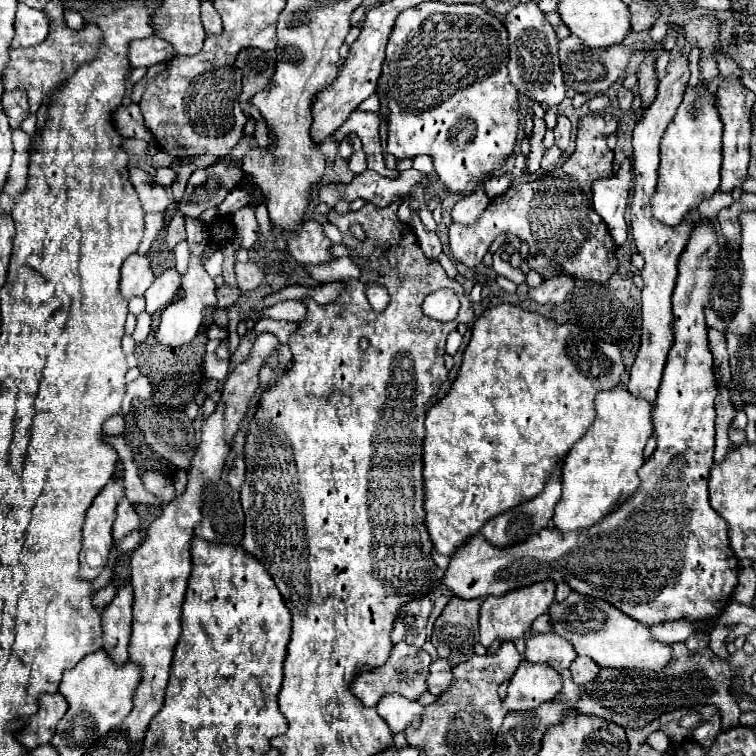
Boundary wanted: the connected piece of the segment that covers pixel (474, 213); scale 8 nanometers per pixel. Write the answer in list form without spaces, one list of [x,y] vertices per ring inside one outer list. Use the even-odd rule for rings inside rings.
[[[479,184],[471,194],[463,196],[463,198],[453,206],[453,212],[451,212],[453,222],[473,224],[473,222],[479,218],[479,214],[487,208],[489,202],[491,202],[491,200],[487,198],[483,184]]]

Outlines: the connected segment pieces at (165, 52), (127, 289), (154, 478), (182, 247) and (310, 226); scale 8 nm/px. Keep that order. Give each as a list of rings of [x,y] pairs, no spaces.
[[[151,36],[145,40],[133,40],[129,46],[129,60],[131,66],[145,66],[151,68],[155,64],[167,64],[175,58],[175,50],[165,40]]]
[[[131,254],[123,262],[123,266],[121,266],[121,294],[125,298],[143,296],[153,280],[155,280],[155,276],[151,272],[151,264],[149,264],[147,256]]]
[[[145,472],[143,474],[143,486],[145,490],[149,490],[151,494],[155,494],[157,498],[161,498],[165,504],[167,500],[173,500],[175,498],[175,488],[173,488],[173,482],[157,472]]]
[[[179,242],[173,252],[175,252],[175,260],[177,260],[177,266],[175,268],[183,276],[185,270],[187,270],[187,262],[189,262],[189,248],[187,248],[185,242]]]
[[[303,222],[297,232],[285,234],[285,242],[299,264],[323,264],[333,260],[329,252],[331,240],[323,234],[321,224],[317,222]]]

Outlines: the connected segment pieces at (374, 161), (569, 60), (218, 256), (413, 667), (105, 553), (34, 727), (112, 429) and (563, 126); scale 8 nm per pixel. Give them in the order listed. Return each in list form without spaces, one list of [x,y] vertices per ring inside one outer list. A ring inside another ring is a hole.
[[[355,110],[349,116],[349,120],[339,128],[339,132],[335,132],[335,141],[340,143],[344,136],[350,132],[357,134],[363,142],[363,152],[367,154],[367,168],[375,170],[377,174],[381,174],[385,178],[397,178],[397,170],[389,170],[383,162],[379,124],[381,124],[381,118],[377,112]]]
[[[571,34],[559,42],[559,60],[561,60],[561,70],[563,70],[563,80],[575,92],[583,92],[583,94],[607,92],[623,76],[633,52],[643,50],[643,48],[647,50],[649,44],[641,42],[635,46],[619,44],[611,48],[587,48],[575,34]]]
[[[221,250],[214,251],[204,263],[207,273],[214,279],[221,275],[224,255]]]
[[[395,644],[387,664],[379,668],[359,668],[355,680],[351,682],[351,692],[365,704],[375,706],[385,694],[397,692],[409,700],[417,700],[423,692],[427,692],[427,676],[429,676],[431,658],[423,648],[415,648],[411,644]]]
[[[111,480],[87,510],[83,524],[83,546],[79,552],[79,578],[95,580],[107,564],[113,544],[111,526],[115,520],[117,502],[123,498],[123,480]]]
[[[43,694],[39,698],[39,710],[31,718],[27,718],[27,724],[19,730],[17,740],[27,748],[33,750],[41,744],[47,744],[51,736],[55,734],[55,726],[59,718],[67,712],[67,702],[61,694]]]
[[[115,414],[115,416],[111,416],[111,418],[105,422],[103,430],[105,430],[107,434],[123,434],[123,432],[125,432],[123,414]]]
[[[559,116],[557,118],[557,126],[553,128],[555,132],[555,146],[565,152],[567,146],[569,146],[569,140],[571,140],[571,122],[567,116]]]

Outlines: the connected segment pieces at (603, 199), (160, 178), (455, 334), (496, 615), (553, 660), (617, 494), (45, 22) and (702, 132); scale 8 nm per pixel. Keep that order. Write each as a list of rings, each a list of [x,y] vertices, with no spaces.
[[[625,162],[617,174],[613,174],[611,178],[595,180],[595,184],[591,186],[593,210],[605,220],[615,246],[623,246],[627,238],[625,206],[631,184],[633,184],[631,162]]]
[[[159,168],[157,176],[155,176],[155,182],[171,188],[171,184],[175,182],[175,178],[177,178],[177,172],[173,168]]]
[[[457,330],[451,332],[446,340],[445,352],[454,356],[462,344],[462,339],[463,336]]]
[[[535,582],[531,586],[509,590],[503,596],[491,596],[485,598],[481,604],[479,614],[479,632],[481,632],[481,644],[491,646],[493,640],[501,642],[513,642],[515,638],[525,636],[525,632],[531,628],[533,620],[547,612],[549,604],[555,598],[555,582]]]
[[[547,632],[547,634],[535,634],[527,638],[525,648],[525,660],[527,662],[543,662],[555,668],[557,672],[563,672],[569,668],[569,664],[575,660],[575,650],[571,642],[567,644],[565,638]]]
[[[625,384],[599,392],[595,398],[597,418],[583,434],[583,440],[575,442],[575,448],[563,464],[563,496],[555,506],[555,526],[563,532],[583,530],[599,522],[609,514],[615,504],[627,500],[639,488],[637,470],[643,466],[643,448],[653,434],[651,404],[633,396]]]
[[[25,4],[17,6],[15,16],[15,36],[11,46],[13,48],[27,48],[43,42],[49,34],[49,16],[41,10],[33,10]]]
[[[697,82],[695,86],[687,86],[685,98],[681,106],[677,108],[677,114],[669,128],[665,130],[665,136],[661,140],[661,164],[659,164],[659,180],[655,188],[655,196],[651,198],[651,214],[667,224],[667,226],[679,226],[685,222],[691,210],[695,210],[703,200],[711,198],[721,184],[721,134],[723,134],[723,124],[719,118],[719,112],[713,104],[713,94]]]

